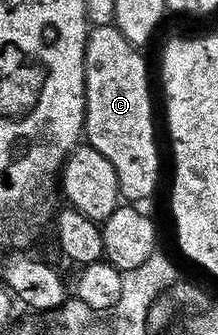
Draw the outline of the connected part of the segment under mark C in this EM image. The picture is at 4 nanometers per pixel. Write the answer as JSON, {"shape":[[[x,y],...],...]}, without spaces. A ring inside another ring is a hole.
{"shape":[[[115,25],[94,26],[89,32],[87,70],[91,80],[91,110],[87,115],[87,139],[111,165],[119,177],[122,196],[130,204],[145,205],[161,187],[161,147],[157,144],[157,119],[153,116],[153,87],[149,84],[149,63],[142,52]]]}

